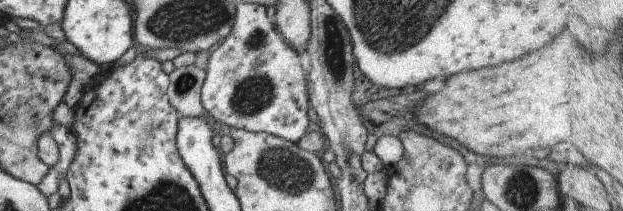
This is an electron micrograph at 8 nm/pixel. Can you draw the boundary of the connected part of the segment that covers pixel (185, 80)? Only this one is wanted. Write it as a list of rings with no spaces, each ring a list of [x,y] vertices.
[[[195,65],[177,67],[168,74],[166,95],[177,116],[193,118],[205,116],[200,101],[204,70]]]

